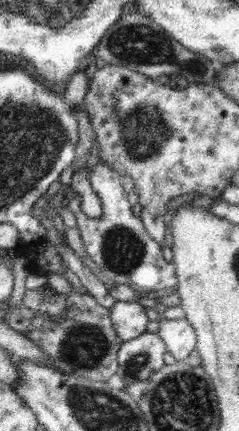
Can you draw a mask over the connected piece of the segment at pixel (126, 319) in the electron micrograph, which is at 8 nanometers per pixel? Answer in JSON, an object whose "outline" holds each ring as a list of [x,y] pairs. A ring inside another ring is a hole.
{"outline":[[[115,300],[109,308],[109,319],[122,342],[140,336],[148,324],[144,307],[134,301]]]}

